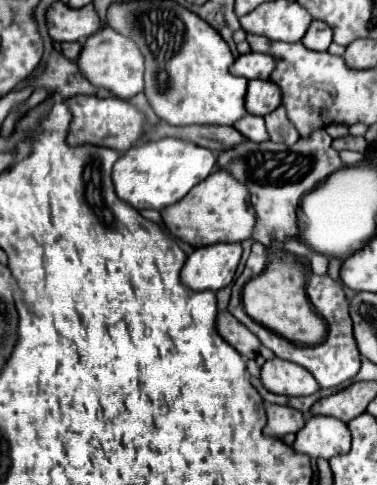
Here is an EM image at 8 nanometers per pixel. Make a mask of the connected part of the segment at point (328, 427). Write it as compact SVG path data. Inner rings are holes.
M312 416L296 434L292 448L294 452L306 454L314 460L330 460L332 456L350 452L350 432L342 420L332 416Z

